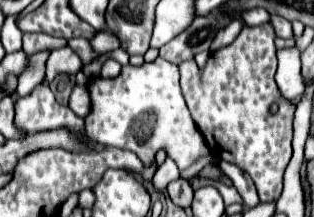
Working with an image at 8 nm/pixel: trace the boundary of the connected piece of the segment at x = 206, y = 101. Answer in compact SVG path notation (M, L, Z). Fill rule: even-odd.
M243 23L241 33L231 45L211 53L203 73L197 69L194 59L179 65L180 85L187 107L211 155L247 171L261 201L277 201L281 197L283 173L291 161L295 105L281 95L275 83L275 71L275 31L269 23L257 27ZM247 49L251 49L249 57ZM271 103L279 105L279 113L269 113Z

